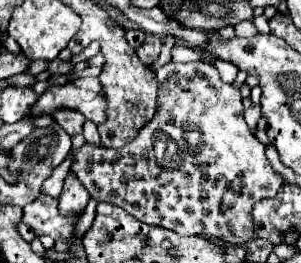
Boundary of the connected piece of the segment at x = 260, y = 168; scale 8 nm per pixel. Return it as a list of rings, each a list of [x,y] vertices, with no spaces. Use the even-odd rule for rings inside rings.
[[[168,62],[156,74],[160,86],[158,114],[140,130],[132,142],[118,150],[92,144],[84,144],[80,150],[72,150],[74,158],[70,172],[76,174],[76,178],[84,184],[94,200],[120,206],[144,224],[168,228],[180,236],[212,236],[228,244],[246,246],[256,236],[252,226],[252,206],[262,198],[274,198],[284,184],[284,178],[270,166],[264,154],[264,144],[260,144],[252,130],[246,126],[238,88],[224,84],[218,76],[218,70],[210,62]],[[158,136],[178,144],[178,154],[174,160],[154,158],[152,148]]]

